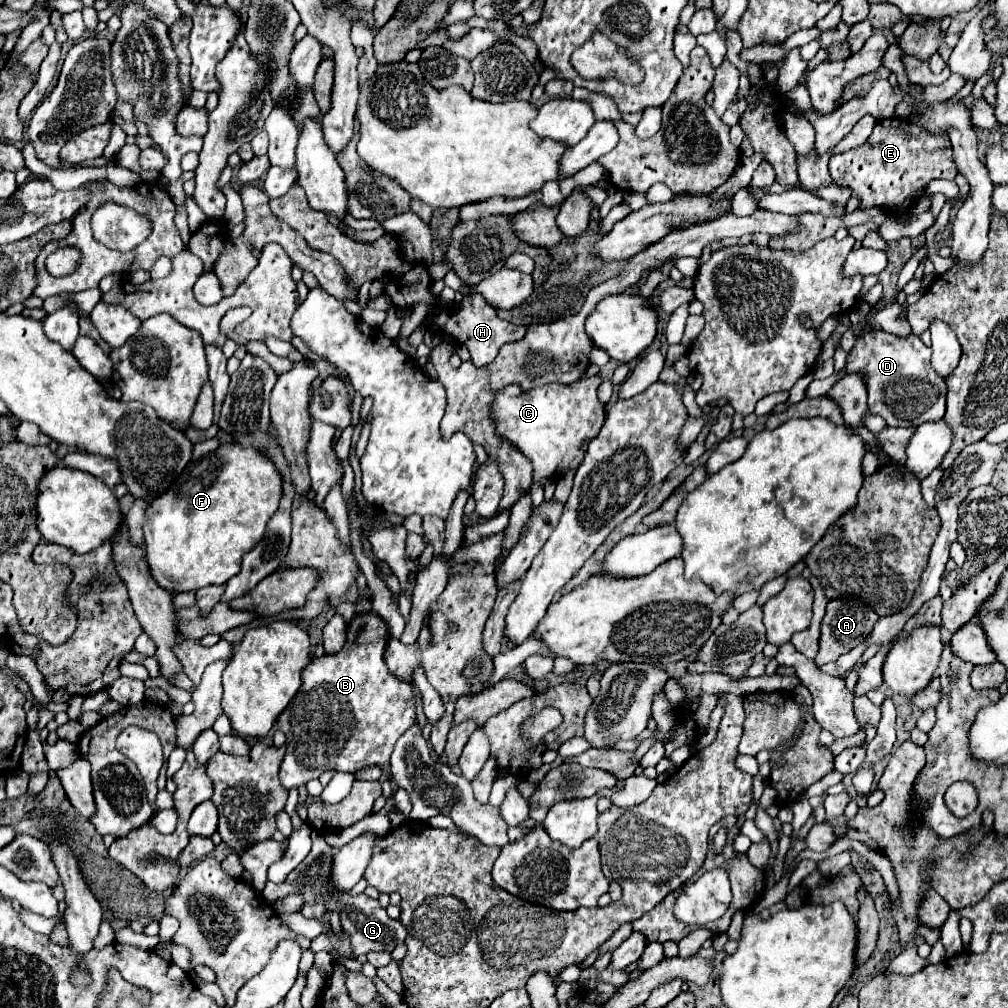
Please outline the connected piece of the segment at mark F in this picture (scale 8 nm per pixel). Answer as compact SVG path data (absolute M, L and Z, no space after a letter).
M220 444L218 450L188 462L180 478L160 498L148 502L144 522L144 544L150 576L160 588L178 592L194 592L210 584L226 584L228 578L240 572L242 556L260 542L266 530L266 522L278 510L282 496L282 474L268 456L254 448L242 448L240 444Z

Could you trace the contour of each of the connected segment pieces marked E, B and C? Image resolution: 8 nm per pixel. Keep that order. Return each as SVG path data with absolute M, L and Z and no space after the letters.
M904 118L878 120L872 136L858 148L830 156L832 182L850 188L858 198L860 210L884 208L890 214L908 214L916 202L916 190L924 190L930 180L954 180L958 168L952 158L952 146L946 138L936 138Z
M362 612L352 618L346 632L346 644L336 654L324 654L312 658L304 668L302 686L278 718L278 728L286 734L288 752L280 768L280 782L284 788L298 788L312 778L318 778L326 770L336 772L358 772L368 766L388 768L388 758L394 750L396 740L416 722L416 708L412 698L412 688L404 680L396 678L386 662L384 648L390 640L386 622L376 612Z
M592 376L572 384L548 384L534 390L522 390L518 384L504 386L492 400L492 418L496 432L508 444L518 448L534 468L534 480L544 484L556 472L576 470L584 458L582 442L592 440L604 422L604 406L596 398L602 378Z

